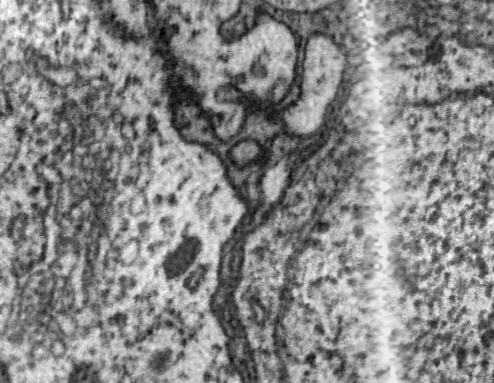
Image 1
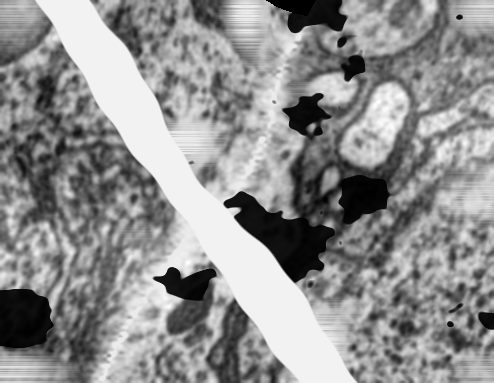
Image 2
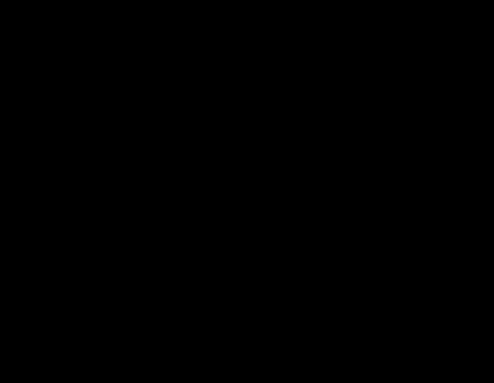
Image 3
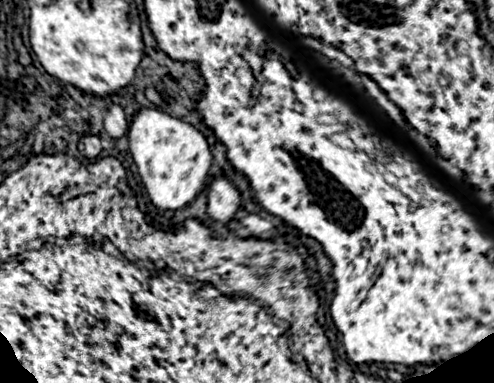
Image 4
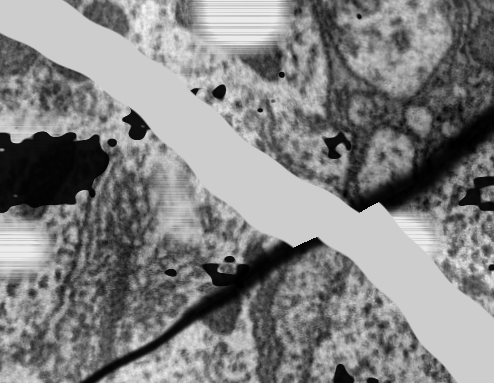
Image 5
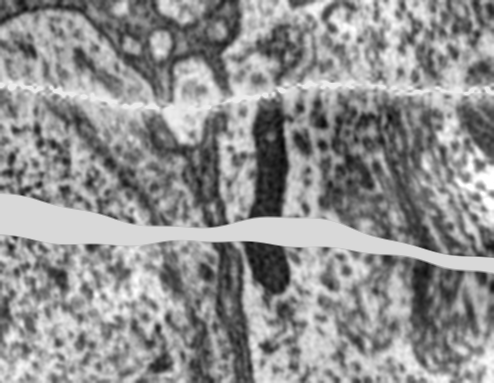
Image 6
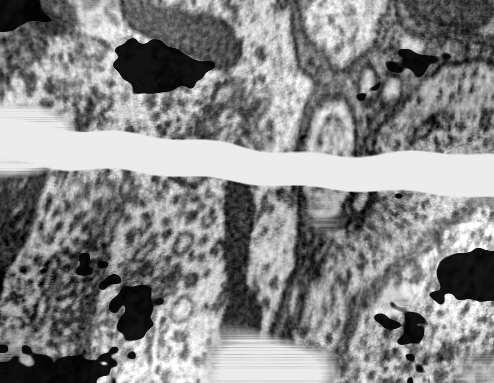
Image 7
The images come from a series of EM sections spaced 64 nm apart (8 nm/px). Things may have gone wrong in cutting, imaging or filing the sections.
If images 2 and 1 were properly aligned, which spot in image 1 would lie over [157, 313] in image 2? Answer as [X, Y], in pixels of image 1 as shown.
[154, 259]

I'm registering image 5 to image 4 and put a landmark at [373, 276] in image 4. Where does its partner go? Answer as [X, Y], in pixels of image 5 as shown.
[218, 379]

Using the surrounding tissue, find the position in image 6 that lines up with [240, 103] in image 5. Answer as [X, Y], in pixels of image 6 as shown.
[336, 28]

